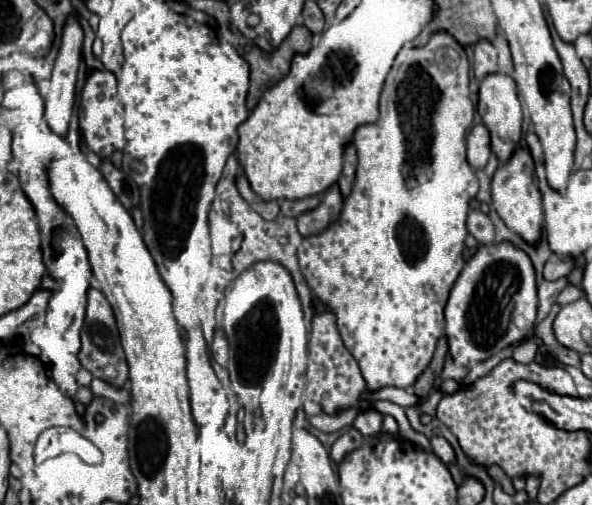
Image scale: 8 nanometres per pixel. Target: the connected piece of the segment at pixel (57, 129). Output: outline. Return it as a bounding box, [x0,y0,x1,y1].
[44,17,82,137]

